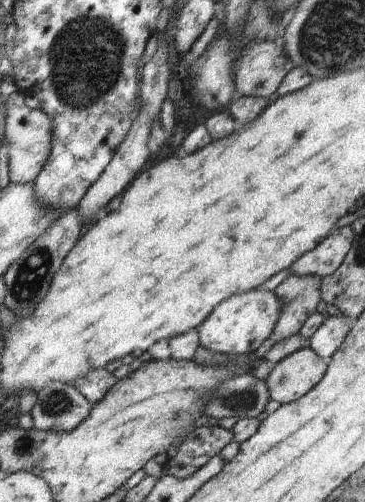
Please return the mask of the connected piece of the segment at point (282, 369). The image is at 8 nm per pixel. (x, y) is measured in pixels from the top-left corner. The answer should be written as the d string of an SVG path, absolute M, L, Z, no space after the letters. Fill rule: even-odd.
M303 348L271 366L266 386L273 401L288 404L301 399L317 385L327 362L311 348Z

